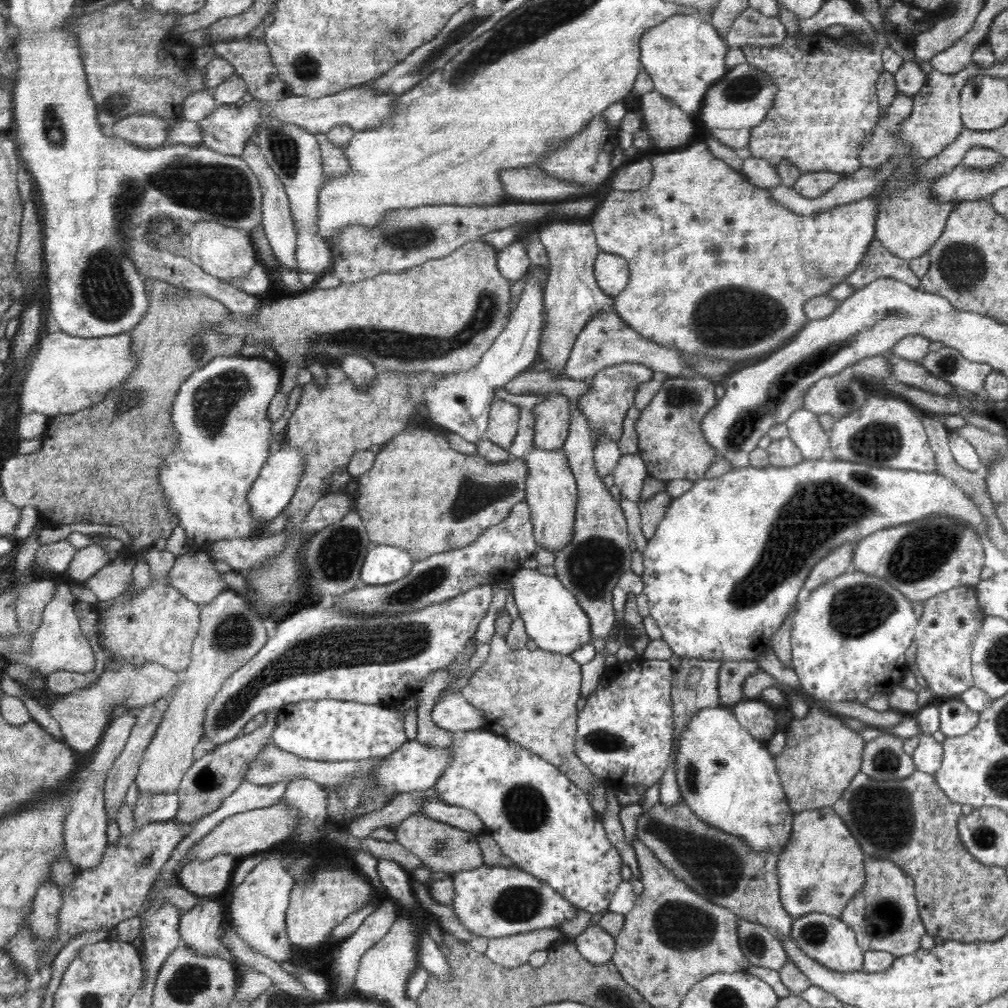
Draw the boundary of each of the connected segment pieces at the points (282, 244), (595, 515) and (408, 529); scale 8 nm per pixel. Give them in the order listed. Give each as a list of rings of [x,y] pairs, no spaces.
[[[254,139],[247,142],[247,146],[243,150],[241,157],[256,173],[258,181],[260,181],[260,190],[262,191],[262,195],[264,195],[264,200],[262,200],[261,225],[263,226],[268,242],[272,247],[272,251],[281,266],[288,267],[288,269],[292,271],[297,271],[295,267],[297,230],[289,212],[289,200],[284,185],[278,178],[278,175],[270,168],[266,157],[262,154],[262,151],[259,149],[259,146],[255,143]]]
[[[576,400],[571,404],[570,430],[562,446],[568,456],[577,483],[577,508],[575,512],[574,535],[564,550],[557,552],[553,567],[556,577],[576,598],[591,622],[591,640],[608,640],[614,627],[614,605],[612,590],[620,580],[624,570],[631,570],[633,551],[630,549],[631,536],[620,503],[604,485],[595,466],[592,429],[577,408]]]
[[[408,426],[381,446],[372,468],[359,476],[354,509],[359,513],[372,545],[400,547],[416,562],[466,546],[480,537],[484,530],[500,525],[516,503],[525,501],[527,477],[528,466],[524,458],[488,463],[478,454],[464,455],[454,450],[442,434]]]

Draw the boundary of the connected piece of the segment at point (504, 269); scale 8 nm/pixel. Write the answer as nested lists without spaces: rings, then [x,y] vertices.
[[[515,240],[499,251],[497,260],[500,274],[514,283],[522,278],[531,266],[528,248],[521,240]]]

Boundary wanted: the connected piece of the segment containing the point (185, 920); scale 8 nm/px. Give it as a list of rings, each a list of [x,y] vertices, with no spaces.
[[[216,895],[199,897],[195,907],[181,914],[180,937],[182,944],[193,950],[194,954],[222,957],[234,967],[233,954],[220,943],[218,937],[222,920],[224,910]]]

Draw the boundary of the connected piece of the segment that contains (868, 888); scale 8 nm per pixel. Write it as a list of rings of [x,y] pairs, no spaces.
[[[864,855],[864,868],[864,886],[846,904],[839,918],[854,931],[864,952],[885,951],[896,957],[916,953],[927,933],[915,897],[915,882],[890,859]]]

